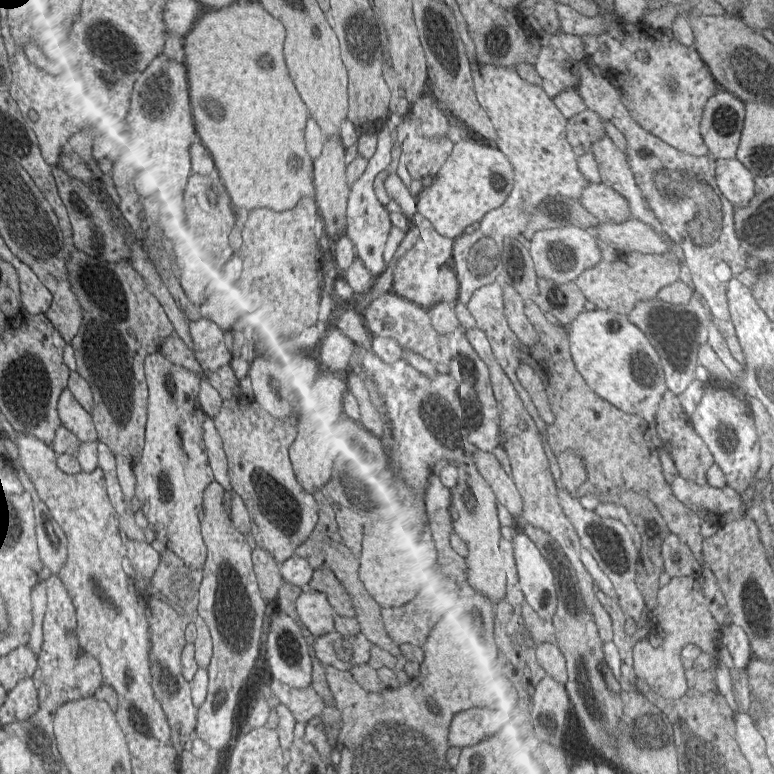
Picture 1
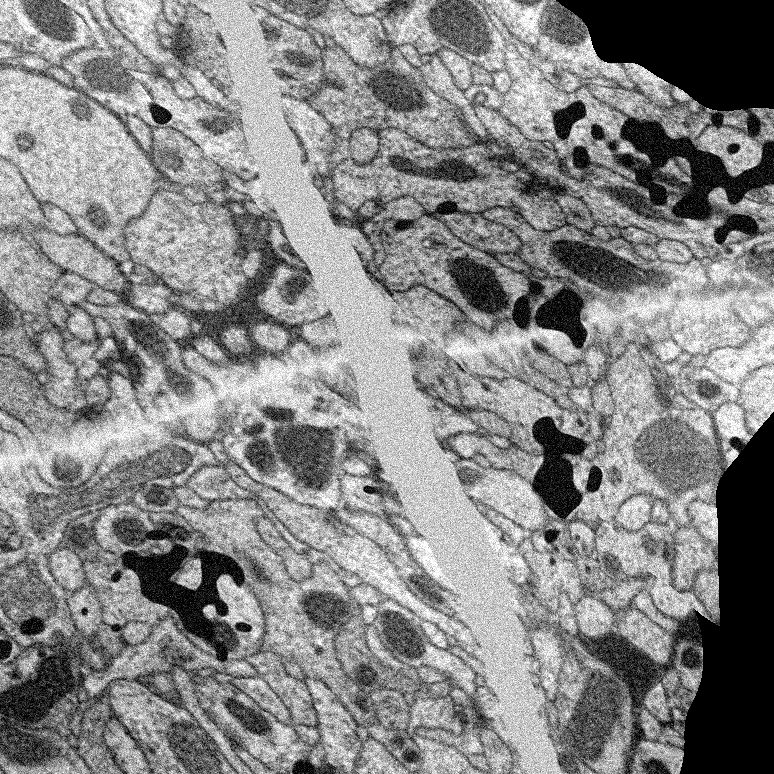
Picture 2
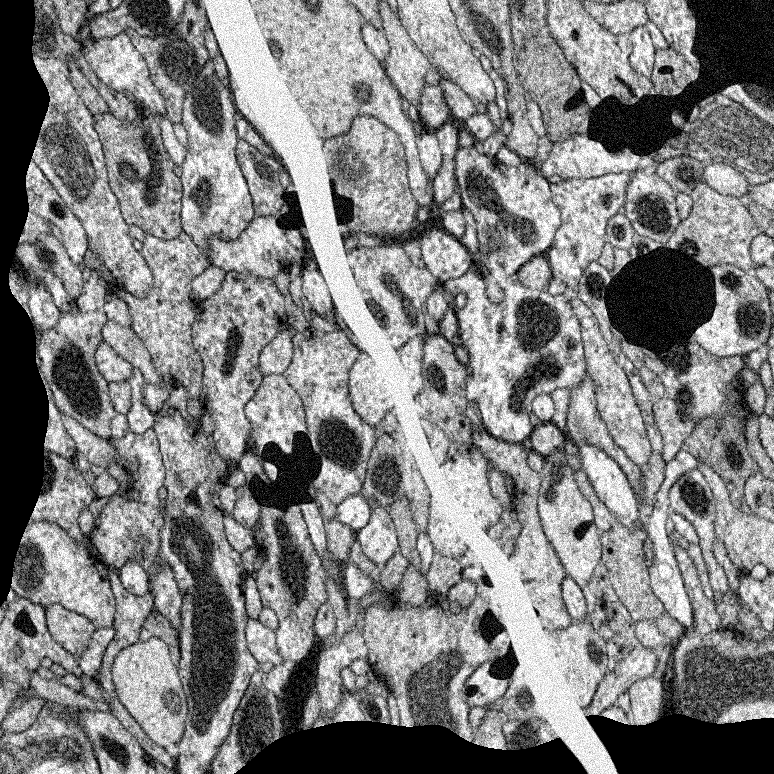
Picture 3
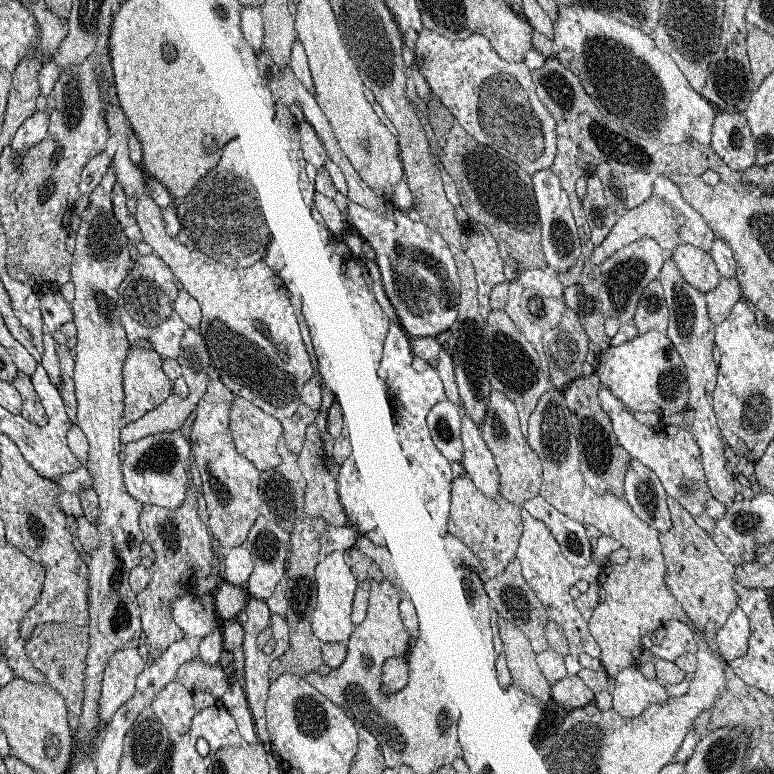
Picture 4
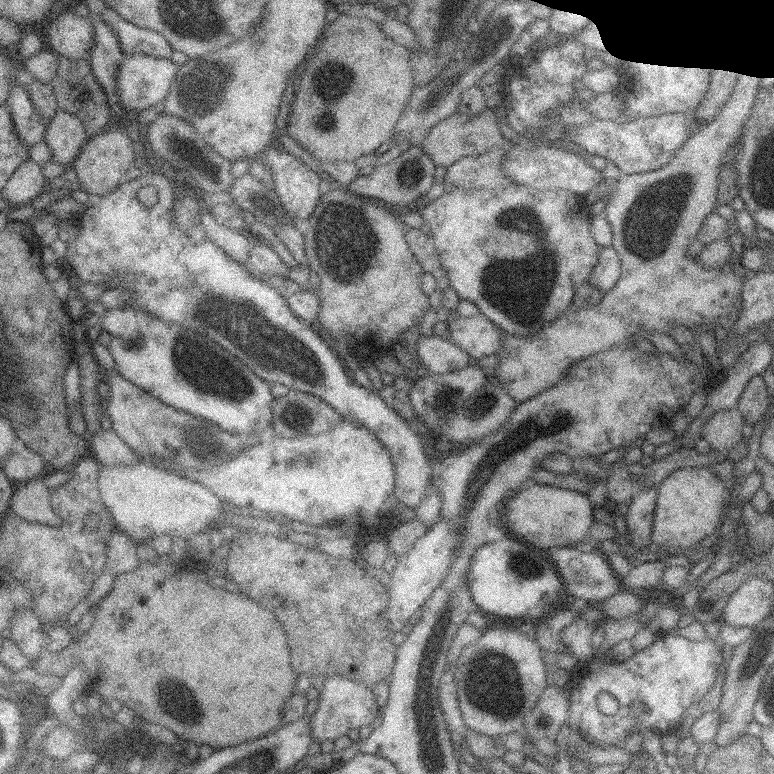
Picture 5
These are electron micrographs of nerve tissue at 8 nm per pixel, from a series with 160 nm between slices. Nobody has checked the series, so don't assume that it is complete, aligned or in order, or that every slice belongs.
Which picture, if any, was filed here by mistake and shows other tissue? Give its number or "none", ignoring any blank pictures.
5

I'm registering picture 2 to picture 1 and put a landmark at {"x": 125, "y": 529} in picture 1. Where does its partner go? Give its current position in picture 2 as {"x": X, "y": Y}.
{"x": 539, "y": 141}

